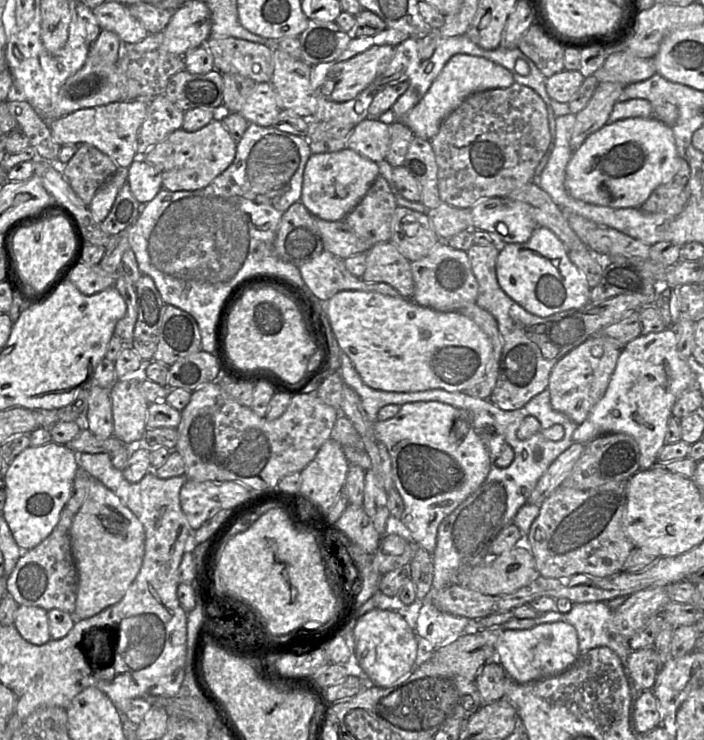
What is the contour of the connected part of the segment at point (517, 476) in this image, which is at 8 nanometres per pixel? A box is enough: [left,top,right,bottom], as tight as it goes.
[340,352,578,646]

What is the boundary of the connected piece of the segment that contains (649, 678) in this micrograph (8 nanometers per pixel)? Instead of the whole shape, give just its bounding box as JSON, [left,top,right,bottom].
[628,648,661,690]

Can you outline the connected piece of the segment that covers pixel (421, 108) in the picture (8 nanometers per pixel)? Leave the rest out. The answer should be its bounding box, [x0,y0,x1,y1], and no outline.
[402,54,514,141]

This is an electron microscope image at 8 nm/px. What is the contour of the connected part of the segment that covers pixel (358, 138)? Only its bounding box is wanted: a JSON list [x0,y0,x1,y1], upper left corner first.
[346,119,390,161]

